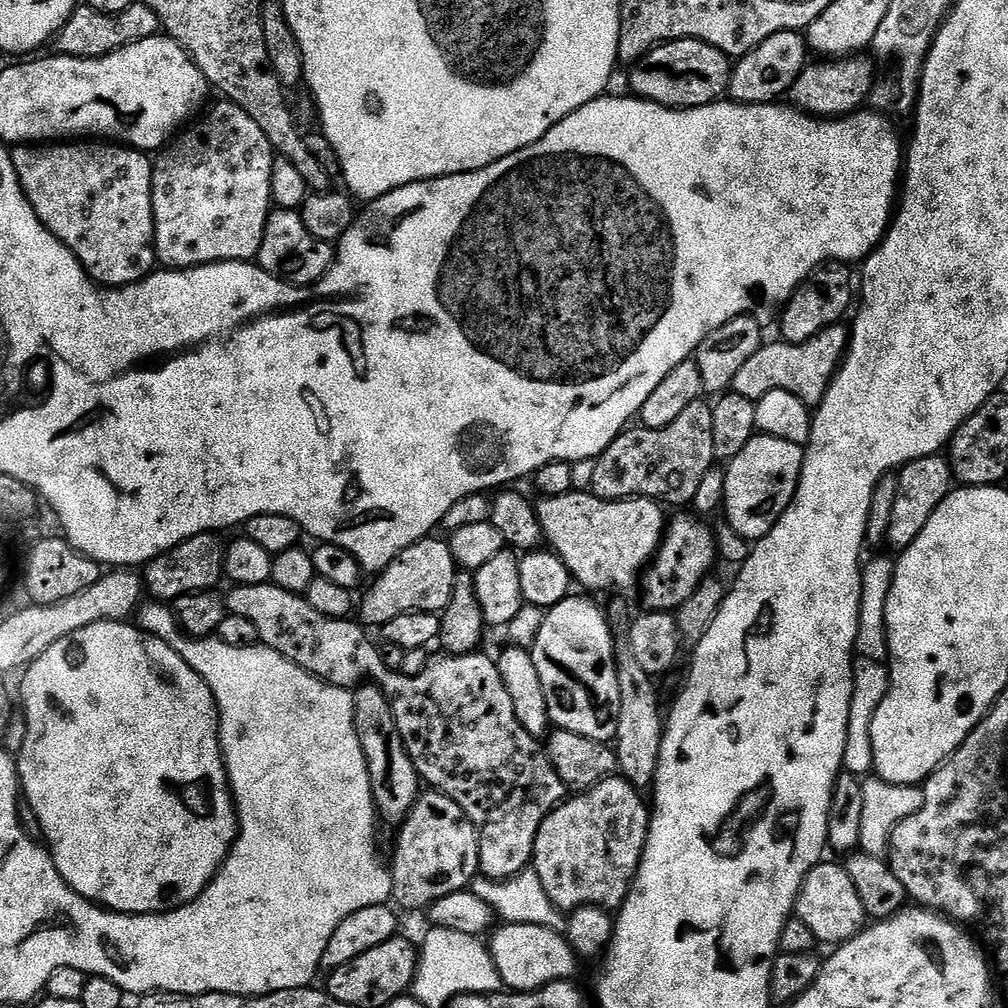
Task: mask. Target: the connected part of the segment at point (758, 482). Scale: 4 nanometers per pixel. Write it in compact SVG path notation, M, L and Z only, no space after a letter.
M757 434L752 437L752 441L733 458L727 461L725 474L724 499L722 512L725 512L726 523L745 542L755 542L762 540L766 534L772 532L772 527L780 522L780 517L793 507L796 499L796 488L802 483L802 473L804 470L805 449L794 442L786 442L782 438Z

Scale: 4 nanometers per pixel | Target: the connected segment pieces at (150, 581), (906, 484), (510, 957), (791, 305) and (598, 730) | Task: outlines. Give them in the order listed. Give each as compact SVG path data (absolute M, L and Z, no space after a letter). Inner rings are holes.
M203 532L189 540L183 540L178 546L174 546L168 552L163 552L158 558L154 558L149 564L143 565L142 584L153 601L171 602L182 598L186 594L195 592L206 592L215 589L216 583L224 576L224 549L225 541L220 541L221 537L215 532Z
M940 454L909 460L899 469L899 472L900 476L895 477L896 497L894 508L890 510L889 528L886 535L887 547L896 548L895 550L903 550L911 546L914 538L922 534L926 522L930 522L934 510L938 510L938 506L954 488L952 468L947 459Z
M505 923L501 932L493 931L490 939L490 951L494 966L500 972L501 981L538 980L547 982L562 980L572 975L574 953L571 944L561 933L549 930L546 926L533 924Z
M829 262L816 268L805 280L797 286L796 292L788 299L778 316L778 327L783 336L783 343L786 344L804 344L808 340L813 340L822 330L832 327L834 324L841 323L848 312L848 307L854 304L854 272L852 272L847 263Z
M575 594L569 595L567 599L558 602L545 611L542 630L538 630L538 636L536 641L533 642L530 651L534 660L534 667L538 670L538 678L542 678L542 694L546 694L549 721L556 728L565 728L574 734L582 734L591 740L615 741L616 731L618 730L618 706L620 705L620 699L618 698L618 670L616 669L616 645L612 638L612 627L608 625L605 609L601 605L599 608L592 600L583 600L582 597L575 596Z

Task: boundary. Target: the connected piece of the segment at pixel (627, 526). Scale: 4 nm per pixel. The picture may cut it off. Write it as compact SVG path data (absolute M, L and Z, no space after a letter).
M573 490L561 496L545 496L534 504L536 518L544 531L545 541L551 551L560 557L568 568L571 579L589 588L592 592L612 592L608 594L628 594L632 587L639 585L642 573L652 563L652 558L664 539L666 531L665 509L657 501L643 498L630 500L603 500L592 495L591 491Z

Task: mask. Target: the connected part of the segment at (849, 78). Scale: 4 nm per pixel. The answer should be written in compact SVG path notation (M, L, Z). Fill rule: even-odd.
M845 57L826 63L816 62L820 64L815 64L814 62L807 65L791 87L788 95L789 103L817 118L835 119L853 114L863 107L863 101L865 103L869 99L872 86L876 81L873 61L864 58L867 57Z

